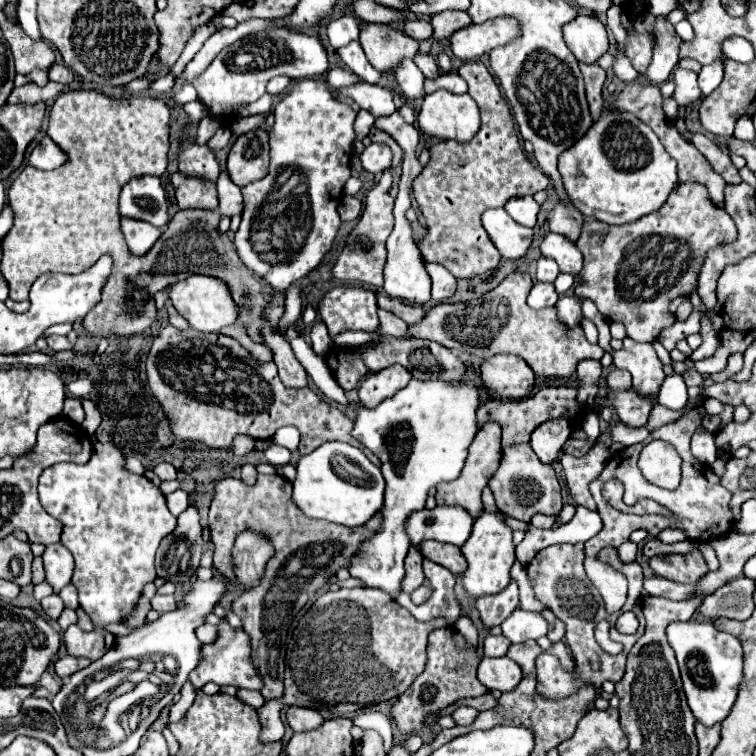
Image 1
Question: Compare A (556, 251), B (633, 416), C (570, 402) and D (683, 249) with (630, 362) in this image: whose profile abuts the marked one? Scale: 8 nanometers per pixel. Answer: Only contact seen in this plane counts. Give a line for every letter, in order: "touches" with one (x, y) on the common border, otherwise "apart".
A: apart
B: touches (641, 394)
C: apart
D: touches (638, 341)

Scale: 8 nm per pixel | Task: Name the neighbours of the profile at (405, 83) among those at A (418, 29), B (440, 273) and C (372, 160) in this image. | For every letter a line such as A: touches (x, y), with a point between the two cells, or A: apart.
A: apart
B: apart
C: apart

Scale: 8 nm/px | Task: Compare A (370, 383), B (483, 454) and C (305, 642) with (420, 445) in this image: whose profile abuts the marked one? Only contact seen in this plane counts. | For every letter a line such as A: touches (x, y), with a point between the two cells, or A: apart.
A: touches (387, 398)
B: touches (464, 461)
C: touches (382, 590)

